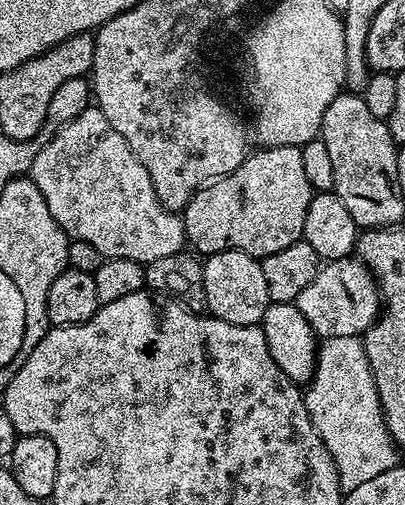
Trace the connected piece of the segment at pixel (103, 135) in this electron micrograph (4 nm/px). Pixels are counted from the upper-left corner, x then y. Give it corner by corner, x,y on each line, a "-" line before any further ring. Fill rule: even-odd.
89,106
78,118
66,122
38,150
30,178
42,190
42,198
46,198
60,229
72,240
90,242
106,258
130,258
147,266
185,247
183,219
158,202
146,166
134,158
126,138
106,122
100,108

